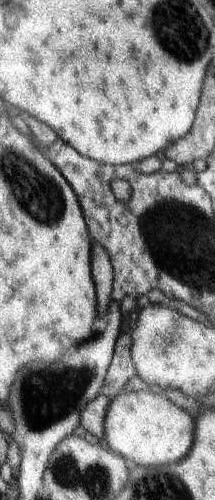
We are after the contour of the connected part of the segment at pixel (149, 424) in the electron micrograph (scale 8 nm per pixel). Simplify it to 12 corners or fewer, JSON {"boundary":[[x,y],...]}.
{"boundary":[[123,392],[106,423],[113,451],[142,466],[185,460],[195,418],[166,392]]}

